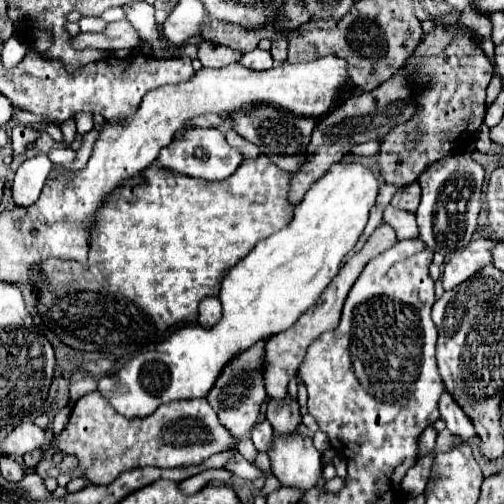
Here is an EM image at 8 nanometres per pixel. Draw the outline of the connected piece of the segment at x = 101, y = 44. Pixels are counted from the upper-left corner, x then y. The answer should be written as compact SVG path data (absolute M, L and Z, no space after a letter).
M112 22L106 26L104 32L100 34L78 34L72 38L72 42L82 48L82 46L92 46L92 48L100 48L100 50L134 50L142 44L142 38L138 34L138 30L128 22Z

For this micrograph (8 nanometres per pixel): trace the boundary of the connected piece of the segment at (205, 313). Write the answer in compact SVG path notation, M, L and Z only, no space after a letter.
M204 298L204 300L200 302L200 310L198 310L198 312L200 312L198 322L200 322L202 328L212 328L212 326L216 326L218 318L222 318L220 300L218 300L218 298Z

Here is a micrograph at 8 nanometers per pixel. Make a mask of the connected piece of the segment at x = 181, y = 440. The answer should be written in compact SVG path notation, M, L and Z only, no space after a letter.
M90 392L82 396L70 414L70 420L62 434L58 436L58 450L66 454L76 454L78 458L78 476L84 476L92 480L94 484L110 484L114 482L122 472L142 468L142 466L158 466L158 468L180 468L180 466L196 466L210 458L212 454L224 452L230 448L234 442L230 430L226 430L214 408L206 402L206 398L194 398L194 400L174 400L168 404L162 404L156 408L154 414L144 416L144 418L126 418L118 414L112 406L110 400L102 392Z

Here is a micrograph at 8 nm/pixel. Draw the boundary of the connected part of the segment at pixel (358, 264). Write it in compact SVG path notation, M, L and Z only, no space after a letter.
M382 222L372 234L370 238L366 240L364 248L360 252L356 252L354 256L350 256L338 270L338 274L332 278L332 282L328 284L328 288L322 292L322 296L316 300L316 304L312 308L308 308L292 328L284 330L282 334L274 334L266 340L266 390L268 390L268 396L274 398L274 400L284 400L286 398L286 386L288 382L292 380L292 376L298 374L298 368L304 360L304 354L306 354L306 348L310 346L310 342L314 338L318 338L320 334L328 332L328 330L334 330L340 322L340 312L342 312L342 306L344 306L344 300L352 288L352 284L356 282L356 278L360 276L360 272L364 270L364 266L368 264L368 260L372 260L374 256L378 256L380 252L392 248L396 244L396 234L394 234L394 228L386 222Z

